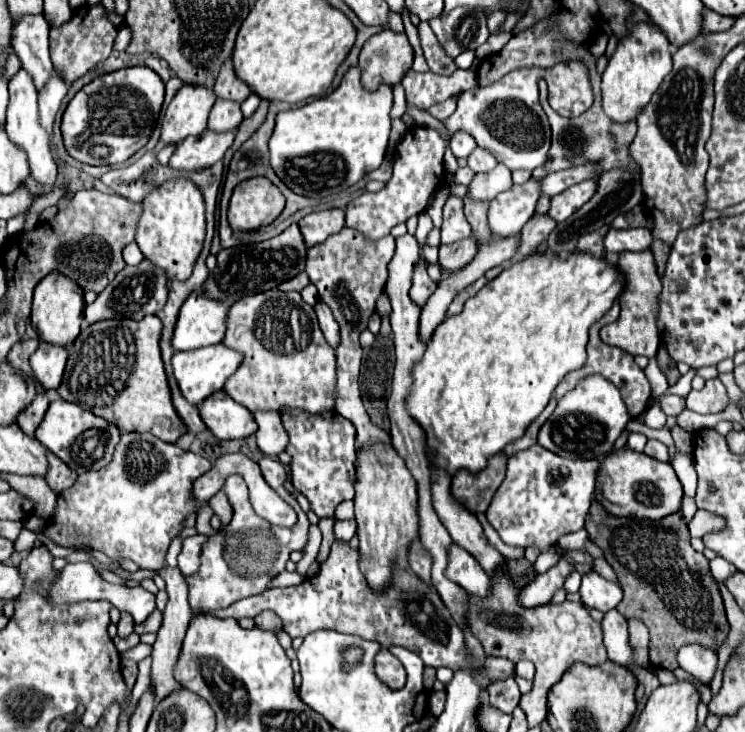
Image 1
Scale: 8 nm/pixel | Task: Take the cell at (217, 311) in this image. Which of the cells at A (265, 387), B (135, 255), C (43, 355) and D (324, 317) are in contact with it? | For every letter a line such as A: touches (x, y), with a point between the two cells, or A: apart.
A: touches (226, 323)
B: apart
C: apart
D: apart

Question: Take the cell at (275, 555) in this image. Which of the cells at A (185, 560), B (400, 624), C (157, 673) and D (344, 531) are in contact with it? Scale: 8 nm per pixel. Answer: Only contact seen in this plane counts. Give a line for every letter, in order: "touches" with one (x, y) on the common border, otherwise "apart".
A: touches (199, 559)
B: touches (238, 600)
C: touches (187, 595)
D: apart

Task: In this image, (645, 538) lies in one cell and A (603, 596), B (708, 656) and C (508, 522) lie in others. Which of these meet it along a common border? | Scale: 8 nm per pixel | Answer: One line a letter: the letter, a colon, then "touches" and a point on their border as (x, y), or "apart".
A: touches (622, 591)
B: touches (693, 643)
C: touches (589, 514)

